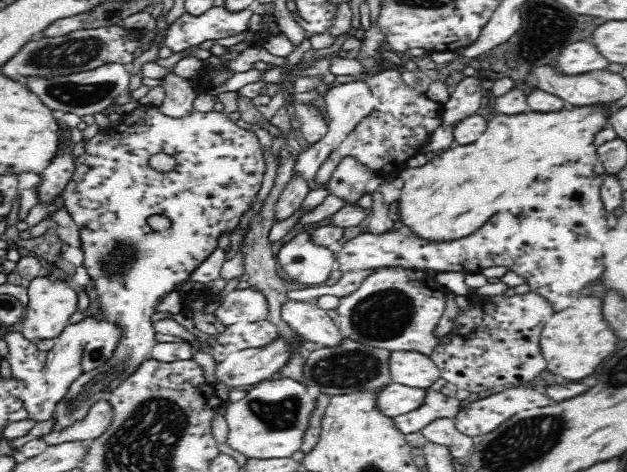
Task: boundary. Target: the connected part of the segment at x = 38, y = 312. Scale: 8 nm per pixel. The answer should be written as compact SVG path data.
M44 275L27 282L27 287L28 303L21 321L23 338L35 343L42 339L55 339L78 310L77 292L67 285L65 279L50 281Z

